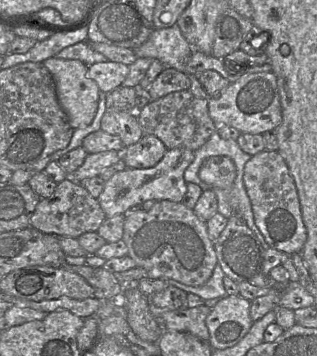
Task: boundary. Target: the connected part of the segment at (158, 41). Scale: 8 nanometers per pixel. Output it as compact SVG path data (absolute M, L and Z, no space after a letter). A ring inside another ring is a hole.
M177 23L169 28L155 29L145 43L134 49L137 58L158 59L165 67L185 74L193 51Z

